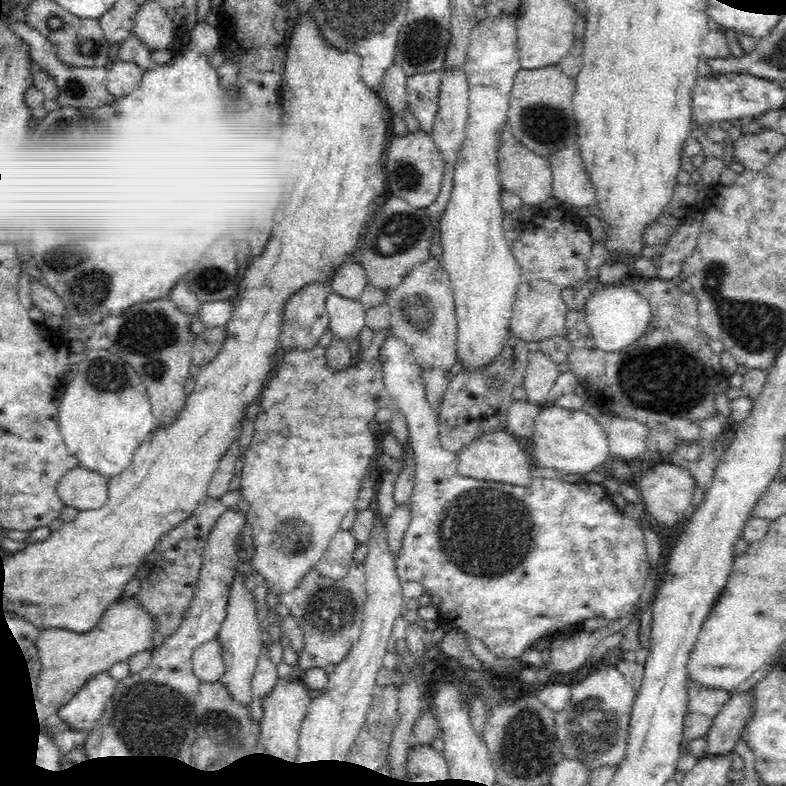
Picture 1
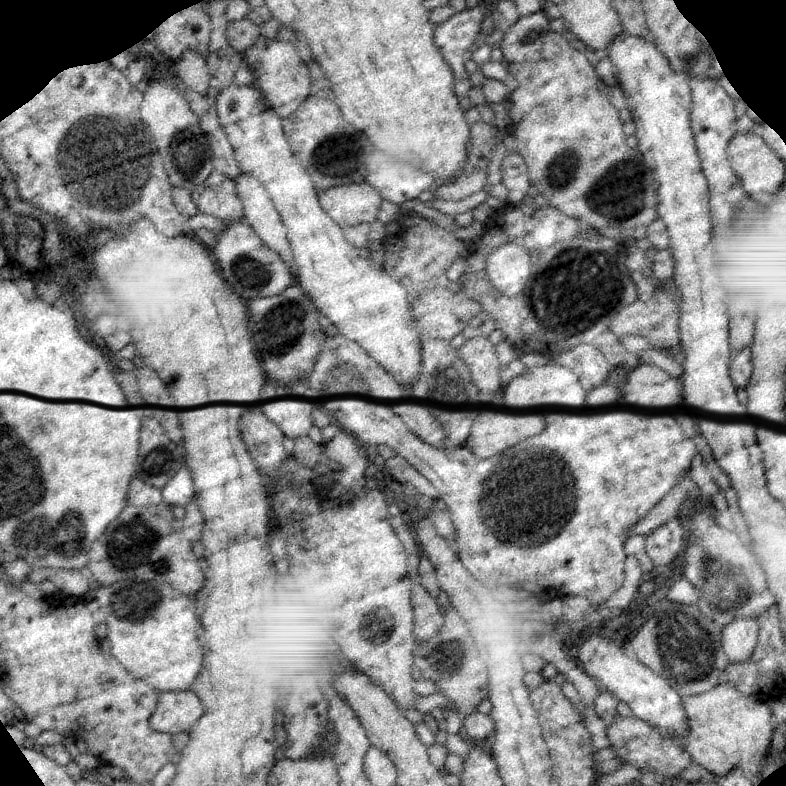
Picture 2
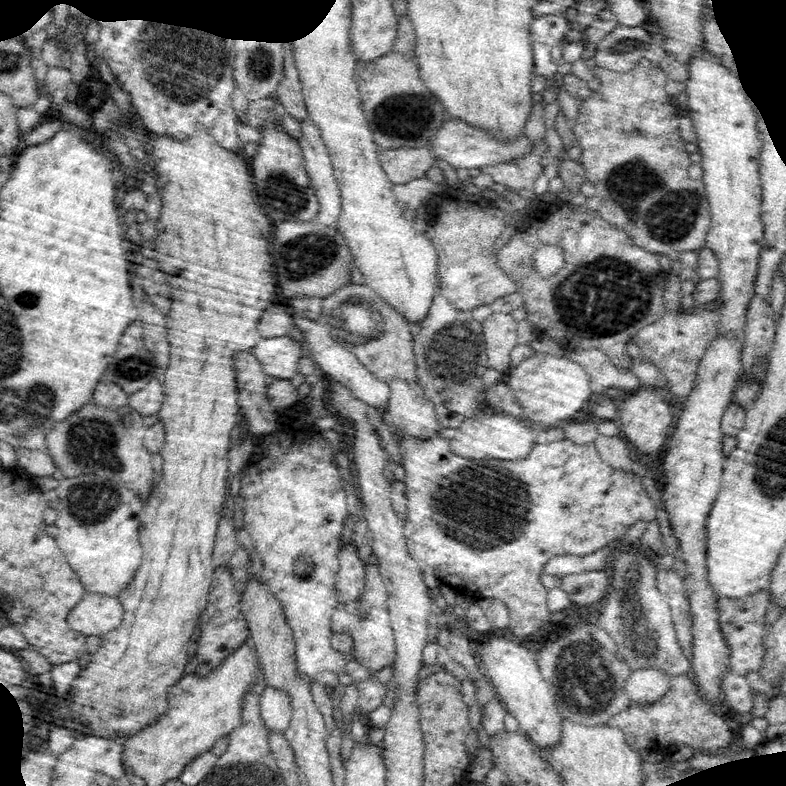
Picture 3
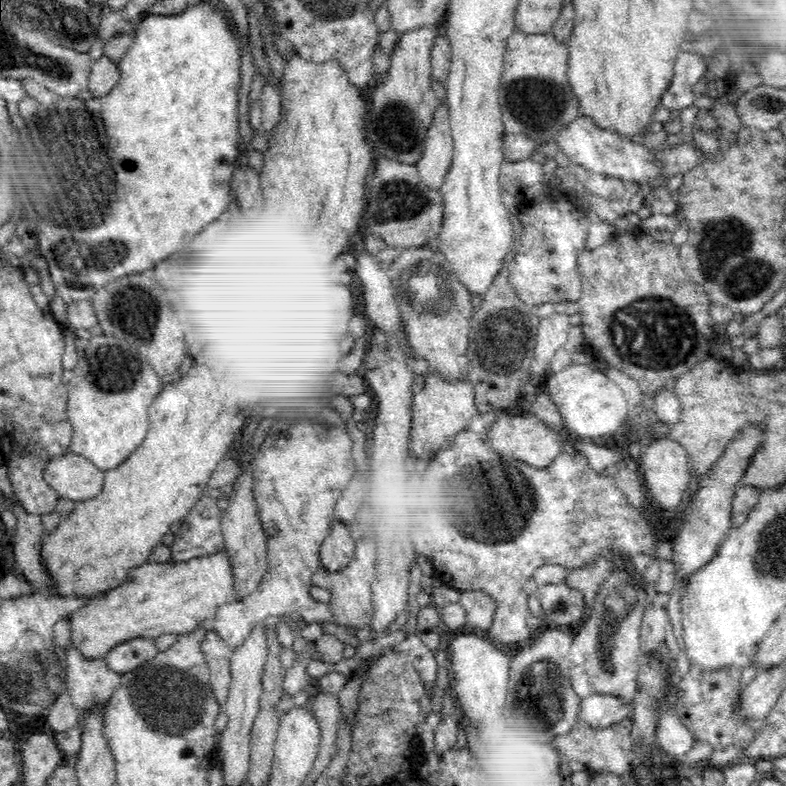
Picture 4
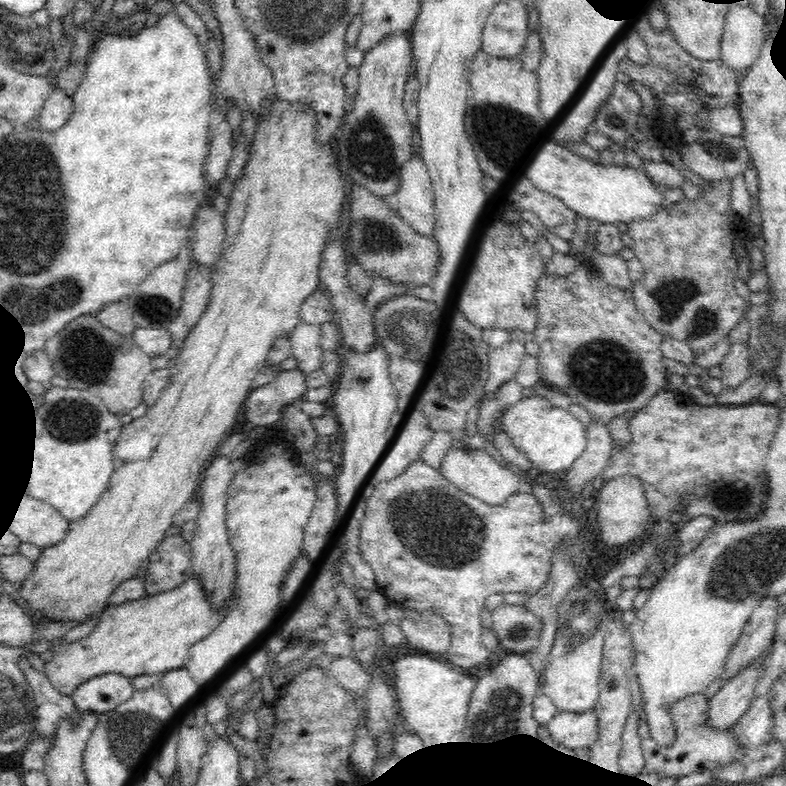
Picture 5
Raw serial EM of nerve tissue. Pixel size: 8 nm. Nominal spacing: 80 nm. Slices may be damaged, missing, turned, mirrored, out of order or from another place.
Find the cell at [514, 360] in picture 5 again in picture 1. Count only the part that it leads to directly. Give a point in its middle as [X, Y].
[542, 373]

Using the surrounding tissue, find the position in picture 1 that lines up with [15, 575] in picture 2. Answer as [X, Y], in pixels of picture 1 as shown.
[30, 284]

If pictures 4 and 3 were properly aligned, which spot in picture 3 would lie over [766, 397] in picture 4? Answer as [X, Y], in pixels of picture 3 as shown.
[727, 322]

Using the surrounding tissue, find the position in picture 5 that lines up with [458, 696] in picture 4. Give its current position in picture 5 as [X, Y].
[401, 721]

